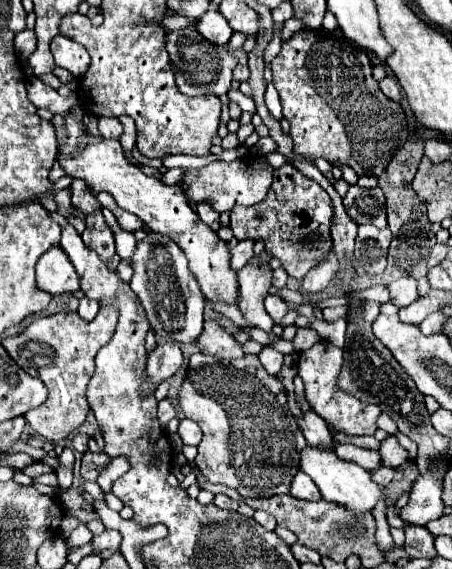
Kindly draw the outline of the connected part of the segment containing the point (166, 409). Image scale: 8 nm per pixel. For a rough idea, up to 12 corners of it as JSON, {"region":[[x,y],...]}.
{"region":[[169,398],[159,402],[159,422],[165,428],[175,418]]}

